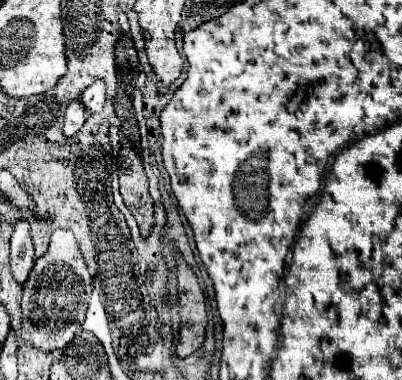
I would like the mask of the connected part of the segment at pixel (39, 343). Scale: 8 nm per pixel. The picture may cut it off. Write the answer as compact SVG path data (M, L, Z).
M67 229L65 233L53 233L47 253L35 261L29 279L23 285L21 339L41 351L65 349L85 321L89 297L91 275L87 275L87 265L81 261L73 233Z

